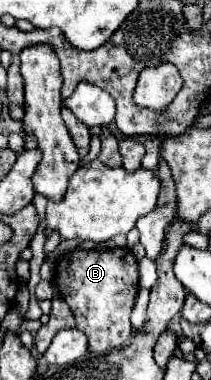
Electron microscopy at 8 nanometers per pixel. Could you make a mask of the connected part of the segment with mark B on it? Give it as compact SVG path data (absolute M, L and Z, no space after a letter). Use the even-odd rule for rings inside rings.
M130 248L114 250L76 250L56 262L54 280L62 298L74 312L76 328L88 336L88 350L106 354L130 342L130 310L138 292L138 266Z

